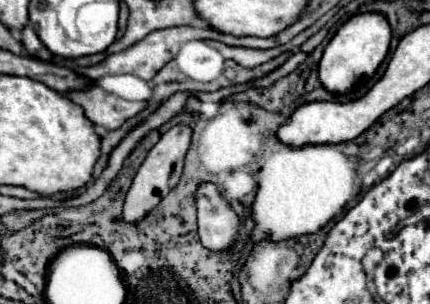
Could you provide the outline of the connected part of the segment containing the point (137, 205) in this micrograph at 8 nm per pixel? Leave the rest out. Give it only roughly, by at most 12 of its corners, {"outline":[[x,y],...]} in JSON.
{"outline":[[177,124],[133,178],[125,222],[141,220],[177,186],[193,128]]}

